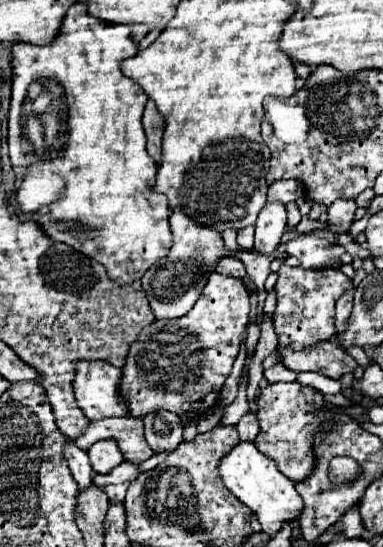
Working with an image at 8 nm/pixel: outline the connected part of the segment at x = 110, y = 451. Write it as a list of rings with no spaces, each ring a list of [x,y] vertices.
[[[96,442],[90,450],[88,450],[88,456],[90,456],[90,462],[92,462],[92,468],[94,472],[98,474],[108,474],[112,472],[118,464],[124,462],[122,458],[122,452],[118,450],[116,442]]]

